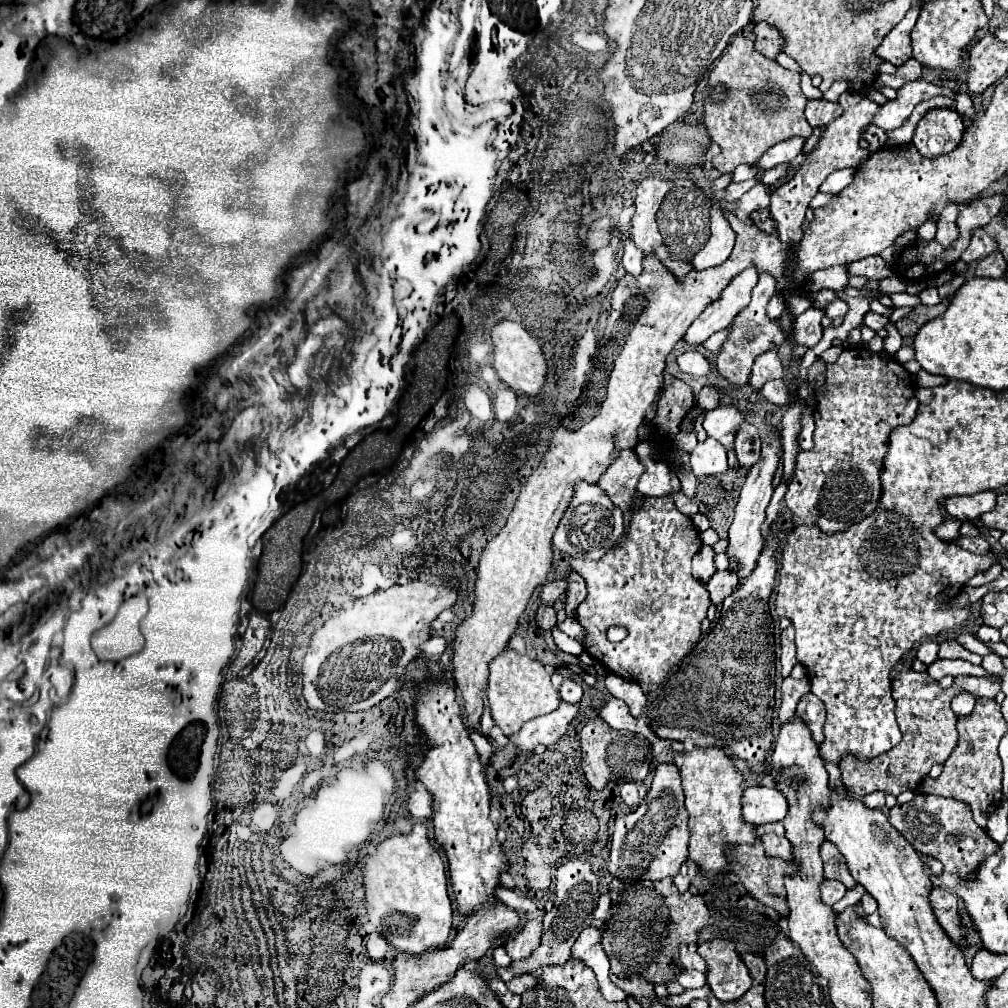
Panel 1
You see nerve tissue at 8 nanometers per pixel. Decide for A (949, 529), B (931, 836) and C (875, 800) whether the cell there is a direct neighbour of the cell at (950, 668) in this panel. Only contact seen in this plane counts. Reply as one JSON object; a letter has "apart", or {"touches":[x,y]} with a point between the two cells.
{"A":"apart","B":"apart","C":"apart"}

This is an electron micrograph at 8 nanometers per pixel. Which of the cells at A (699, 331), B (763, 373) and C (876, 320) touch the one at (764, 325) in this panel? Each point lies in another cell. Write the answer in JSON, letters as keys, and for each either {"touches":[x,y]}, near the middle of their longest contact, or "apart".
{"A":{"touches":[750,299]},"B":{"touches":[757,356]},"C":"apart"}

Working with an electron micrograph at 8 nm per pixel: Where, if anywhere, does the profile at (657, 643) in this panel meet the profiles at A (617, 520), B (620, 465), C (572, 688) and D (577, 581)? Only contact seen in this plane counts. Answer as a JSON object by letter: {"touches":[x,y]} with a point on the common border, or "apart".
{"A":{"touches":[605,552]},"B":{"touches":[634,509]},"C":"apart","D":{"touches":[586,589]}}

